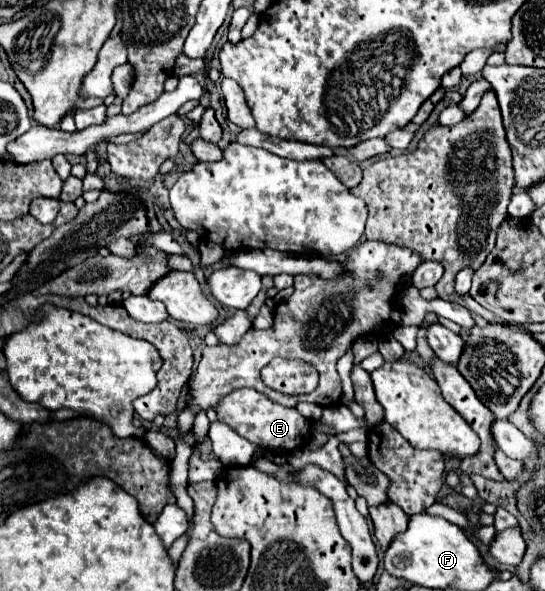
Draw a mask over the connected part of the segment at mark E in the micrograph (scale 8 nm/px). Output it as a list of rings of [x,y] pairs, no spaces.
[[[252,388],[232,390],[230,394],[226,394],[216,404],[214,410],[218,414],[218,420],[228,424],[240,436],[244,436],[246,440],[250,440],[254,444],[260,444],[266,450],[280,452],[280,454],[290,454],[298,446],[304,446],[308,442],[308,436],[310,436],[310,430],[312,430],[312,422],[306,420],[298,410],[284,408],[276,402],[270,402],[268,398],[260,396]]]

